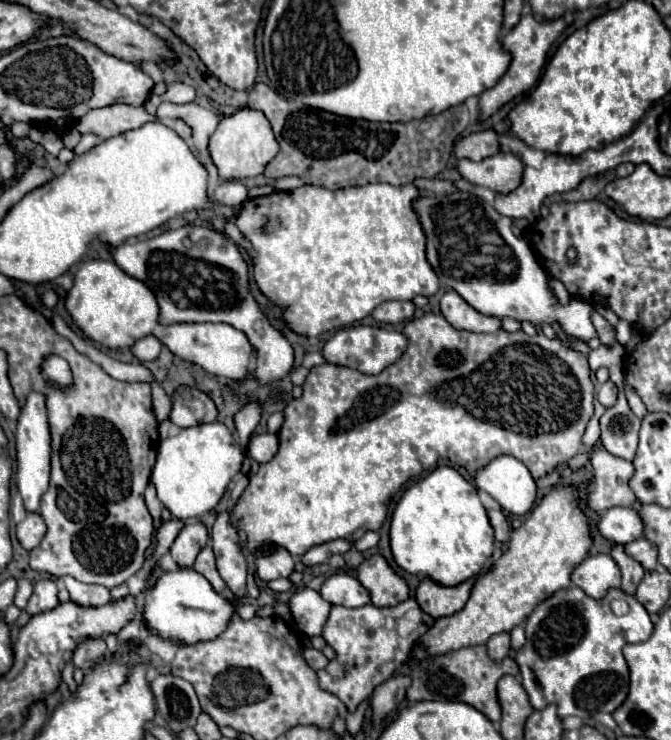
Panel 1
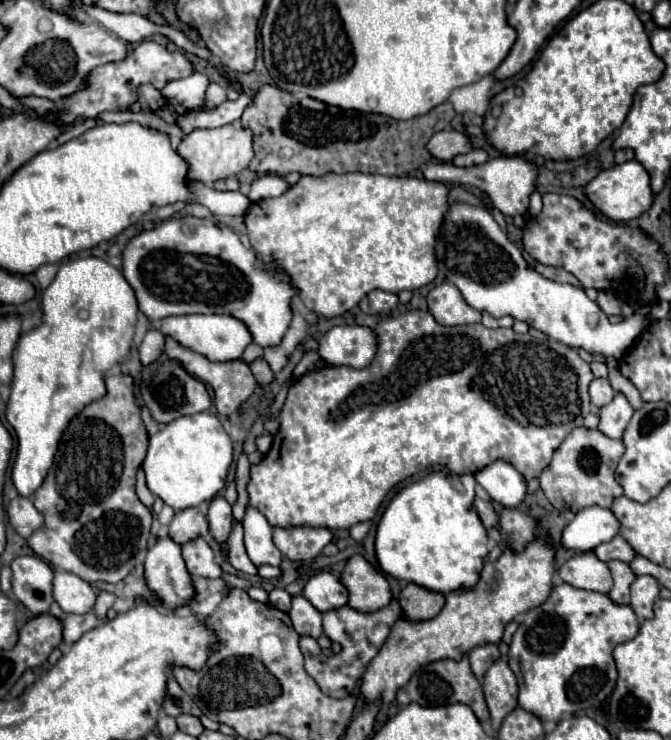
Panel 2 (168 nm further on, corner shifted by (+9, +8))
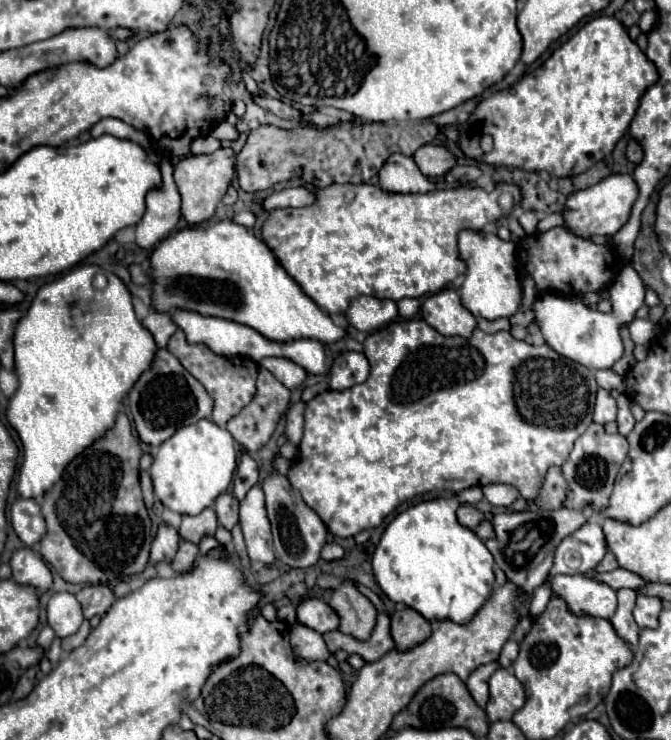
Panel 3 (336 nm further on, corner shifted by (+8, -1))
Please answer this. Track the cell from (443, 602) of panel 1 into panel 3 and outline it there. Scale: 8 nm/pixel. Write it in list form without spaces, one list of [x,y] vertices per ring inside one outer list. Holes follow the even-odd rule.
[[[403,607],[391,615],[391,637],[397,651],[409,651],[431,635],[431,623],[417,611]]]

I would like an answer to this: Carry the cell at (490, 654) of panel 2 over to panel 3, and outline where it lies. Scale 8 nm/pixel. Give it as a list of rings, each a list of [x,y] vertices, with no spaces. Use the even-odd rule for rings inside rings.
[[[497,661],[487,663],[487,665],[481,665],[481,667],[475,669],[475,671],[469,675],[469,679],[465,681],[465,685],[467,685],[471,697],[475,699],[475,703],[477,703],[481,709],[485,709],[487,699],[489,699],[487,681],[489,681],[489,677],[491,677],[497,669],[499,669],[499,663],[497,663]]]

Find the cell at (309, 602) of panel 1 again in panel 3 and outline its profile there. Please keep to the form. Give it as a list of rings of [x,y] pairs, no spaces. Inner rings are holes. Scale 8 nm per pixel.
[[[297,623],[291,629],[291,647],[293,653],[307,663],[311,661],[327,661],[329,659],[329,649],[319,633],[313,633],[313,629],[305,629],[305,625]]]

